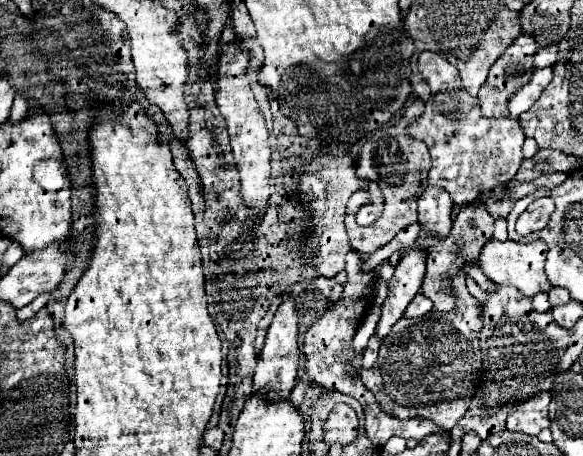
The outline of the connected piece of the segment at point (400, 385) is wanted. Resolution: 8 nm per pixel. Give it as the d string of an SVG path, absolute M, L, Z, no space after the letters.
M457 274L453 280L453 290L457 294L457 306L449 312L431 310L421 318L413 318L409 322L397 322L393 330L383 338L379 358L373 368L359 370L361 382L375 394L377 402L381 404L383 412L395 418L431 418L437 426L451 430L459 418L469 408L469 402L477 390L477 382L481 382L481 346L479 346L479 332L481 332L481 304L467 292L465 274Z

